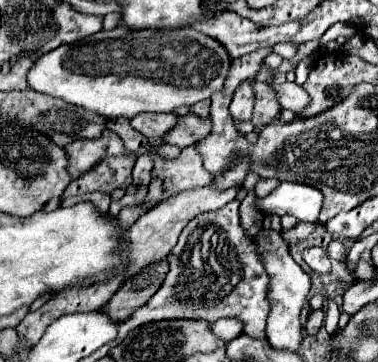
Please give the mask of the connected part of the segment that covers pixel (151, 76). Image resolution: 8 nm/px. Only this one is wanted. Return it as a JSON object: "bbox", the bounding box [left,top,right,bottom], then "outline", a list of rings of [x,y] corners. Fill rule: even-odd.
{"bbox":[27,26,231,118],"outline":[[[117,26],[113,30],[101,30],[93,36],[87,36],[75,44],[65,44],[41,54],[27,72],[27,86],[35,92],[63,98],[63,102],[93,110],[105,118],[133,118],[141,112],[173,112],[179,106],[193,106],[195,102],[209,98],[213,92],[223,90],[229,66],[231,58],[225,48],[193,28],[131,30],[127,26]]]}

